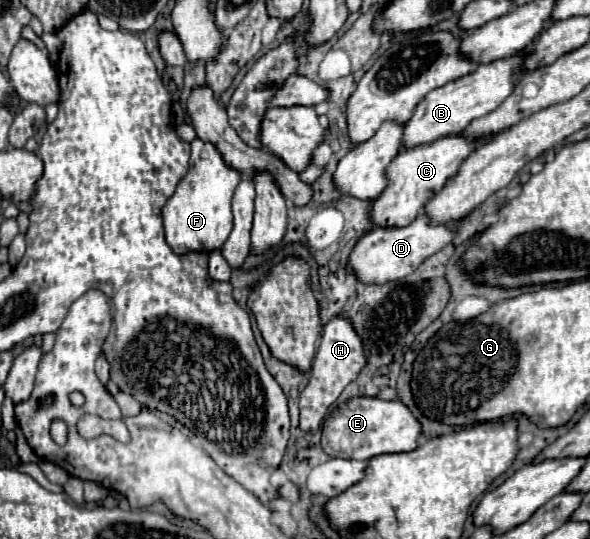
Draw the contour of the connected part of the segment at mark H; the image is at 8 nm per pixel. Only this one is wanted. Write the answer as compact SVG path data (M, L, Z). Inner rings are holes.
M332 317L322 327L320 347L312 363L310 381L300 395L300 429L304 433L316 433L330 409L330 405L340 397L344 387L348 387L366 365L366 353L362 349L362 339L358 337L354 325L346 317Z

